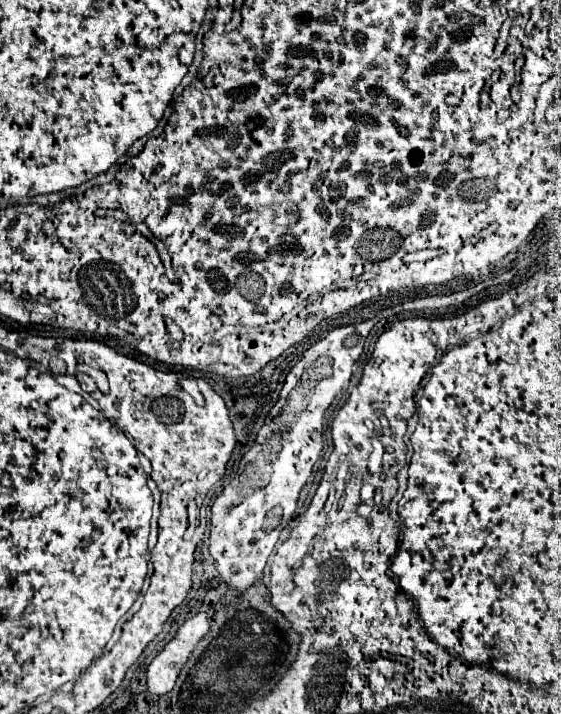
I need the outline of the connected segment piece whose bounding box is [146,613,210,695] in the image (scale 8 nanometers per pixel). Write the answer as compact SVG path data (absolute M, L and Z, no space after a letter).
M196 613L194 617L186 619L178 627L176 637L172 641L168 641L164 645L164 649L148 665L146 675L148 675L148 691L150 693L164 695L174 687L182 665L186 663L194 645L208 633L209 628L206 613Z

